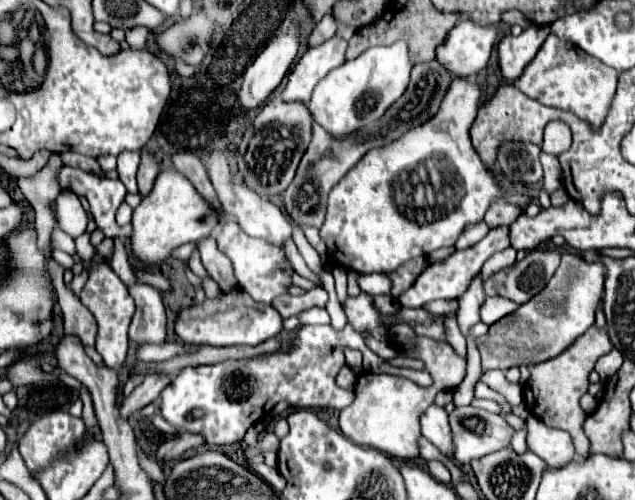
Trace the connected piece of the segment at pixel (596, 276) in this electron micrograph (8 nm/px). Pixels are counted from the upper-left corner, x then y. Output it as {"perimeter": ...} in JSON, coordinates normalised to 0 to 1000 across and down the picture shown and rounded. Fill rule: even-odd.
{"perimeter":[[[885,506],[885,526],[860,578],[825,606],[816,622],[791,634],[772,662],[753,678],[759,738],[803,738],[841,730],[876,714],[935,650],[935,622],[951,586],[948,530],[923,530],[907,506]]]}

